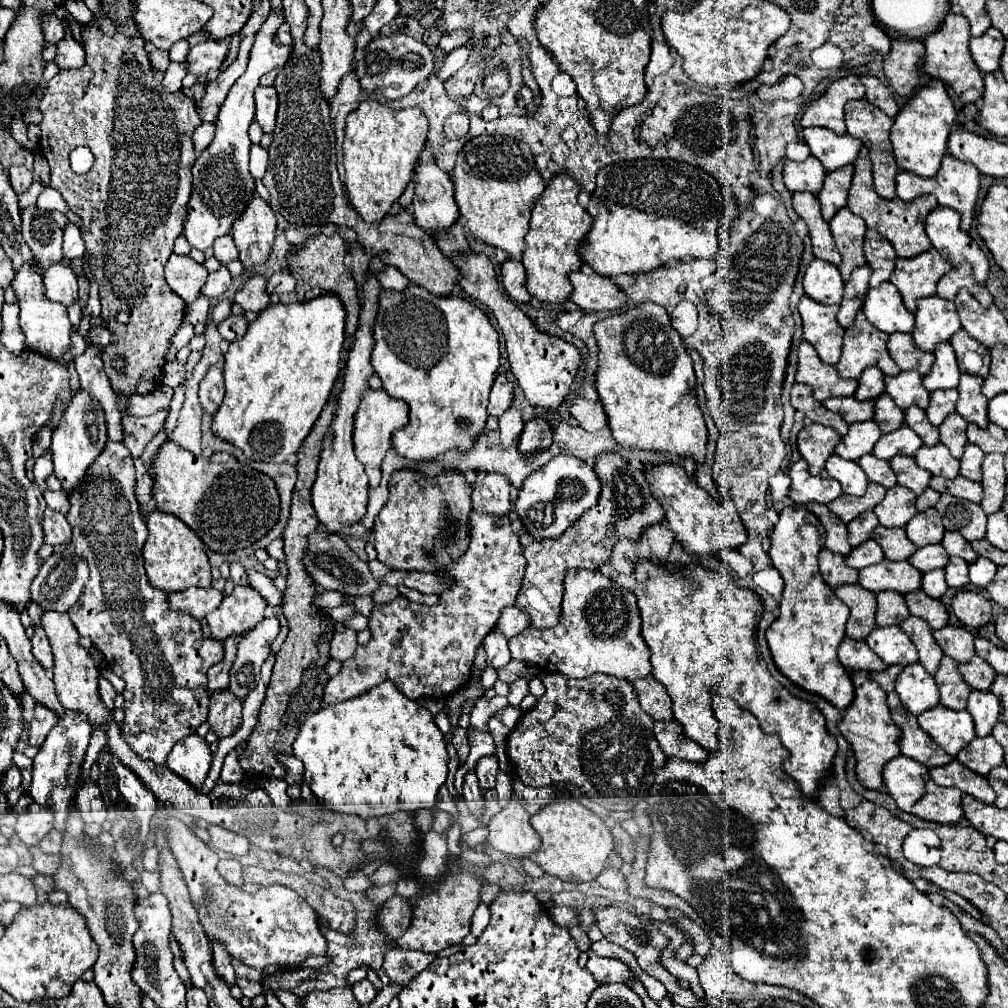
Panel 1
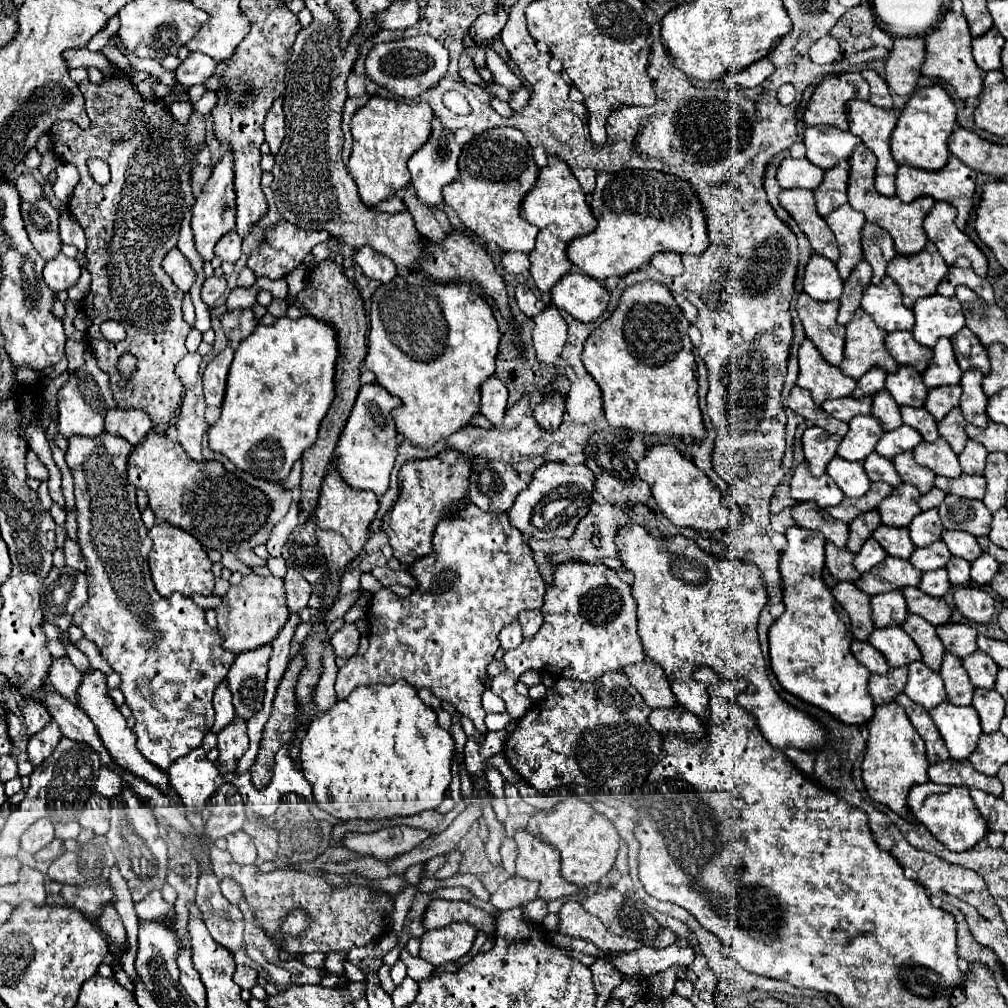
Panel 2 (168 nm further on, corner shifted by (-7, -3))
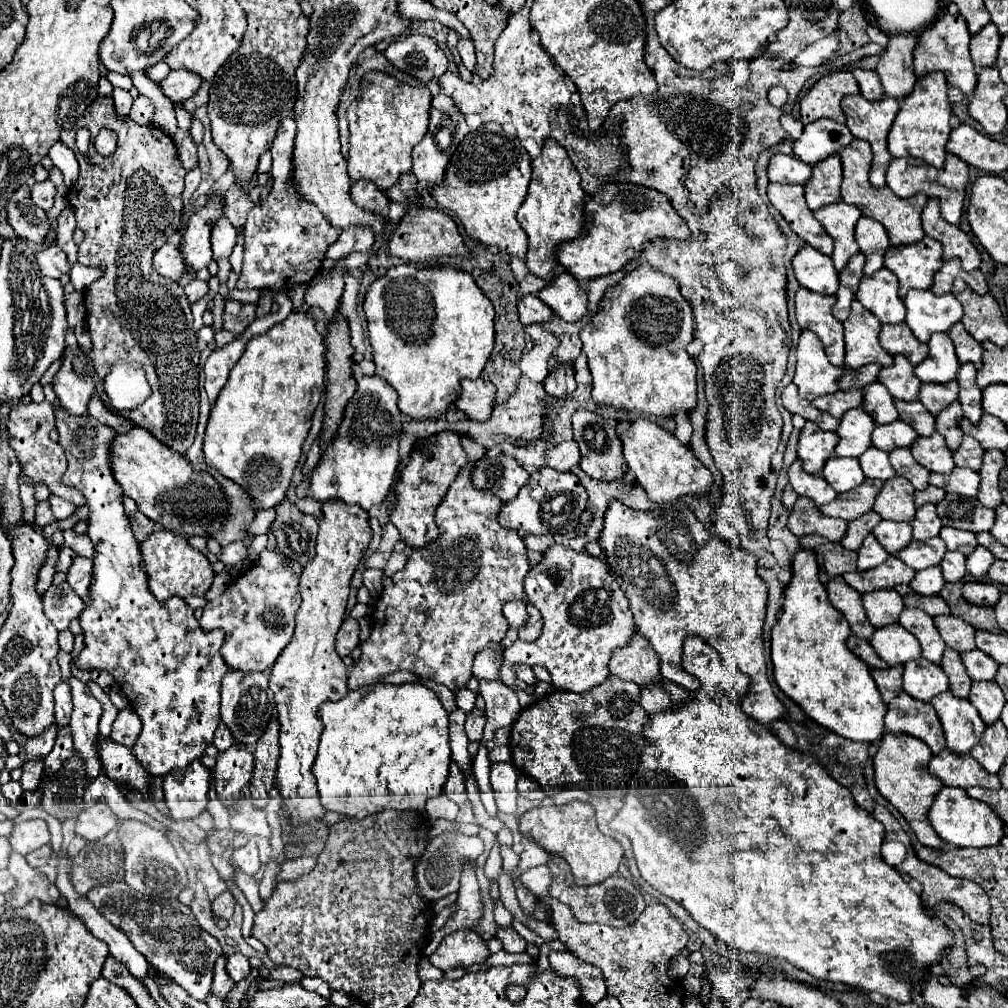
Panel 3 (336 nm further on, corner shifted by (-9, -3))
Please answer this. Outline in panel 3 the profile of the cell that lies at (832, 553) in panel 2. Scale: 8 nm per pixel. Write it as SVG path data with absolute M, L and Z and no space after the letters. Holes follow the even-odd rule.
M804 536L800 538L800 548L812 550L818 556L820 566L828 572L828 576L842 576L846 572L856 570L856 552L846 550L838 542L830 542L822 536Z

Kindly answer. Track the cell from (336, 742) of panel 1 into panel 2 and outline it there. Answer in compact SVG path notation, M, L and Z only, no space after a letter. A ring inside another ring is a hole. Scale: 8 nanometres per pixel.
M398 680L396 684L376 684L376 686L366 686L366 688L356 688L346 700L340 700L336 702L326 714L318 716L302 744L300 744L300 762L302 762L302 768L304 768L304 776L306 780L312 784L312 790L314 790L314 800L318 804L318 808L322 808L324 812L340 818L340 820L352 820L352 818L358 818L358 820L384 820L384 818L394 818L394 816L412 816L412 814L418 814L418 812L424 812L424 810L434 810L442 804L442 800L446 798L446 790L450 786L450 766L452 766L452 756L454 756L454 740L450 736L450 732L446 732L444 728L438 726L436 722L436 712L428 706L422 704L422 700L418 698L418 692L404 680Z

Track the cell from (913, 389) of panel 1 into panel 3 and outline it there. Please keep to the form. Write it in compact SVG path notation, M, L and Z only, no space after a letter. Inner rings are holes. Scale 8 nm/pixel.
M894 356L894 364L880 370L878 380L888 388L888 392L898 400L916 400L922 382L914 376L914 366L906 356Z

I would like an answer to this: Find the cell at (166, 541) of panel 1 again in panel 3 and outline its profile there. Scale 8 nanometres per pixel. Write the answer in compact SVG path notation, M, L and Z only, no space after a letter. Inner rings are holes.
M160 530L160 532L152 532L142 544L140 544L140 552L142 552L142 568L148 576L148 588L150 592L154 592L156 600L164 602L172 596L206 596L206 592L212 586L212 578L214 578L214 570L212 564L208 562L208 558L198 552L196 548L192 548L186 538L170 532L170 530Z

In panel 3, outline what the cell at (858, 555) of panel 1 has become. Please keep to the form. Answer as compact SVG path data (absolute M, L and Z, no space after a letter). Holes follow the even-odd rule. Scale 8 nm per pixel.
M868 534L864 544L860 546L858 550L858 570L870 570L870 568L876 568L880 566L890 554L878 544L878 540Z

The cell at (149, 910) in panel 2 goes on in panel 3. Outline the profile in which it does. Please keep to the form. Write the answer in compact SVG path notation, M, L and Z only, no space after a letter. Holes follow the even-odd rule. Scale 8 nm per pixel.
M124 882L92 888L86 896L110 924L114 924L120 932L124 932L130 938L134 948L138 948L138 952L146 956L150 966L170 976L192 998L206 1000L212 988L214 964L222 954L222 948L214 936L210 936L198 926L188 906L172 898L160 898L136 892Z

